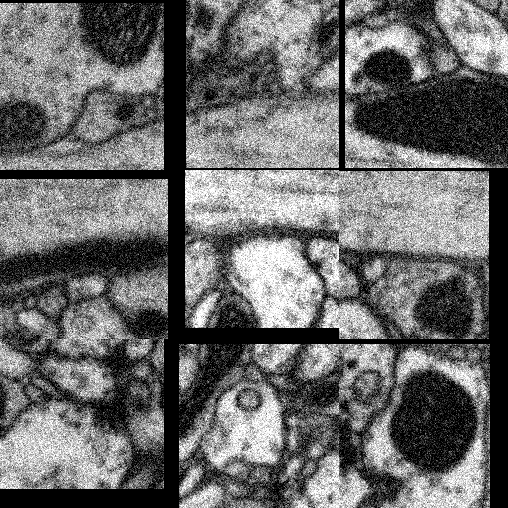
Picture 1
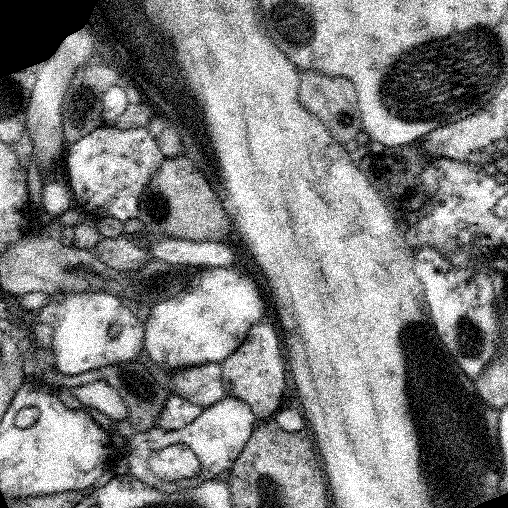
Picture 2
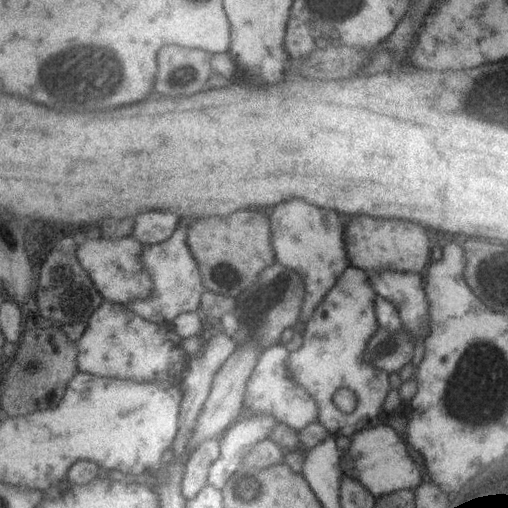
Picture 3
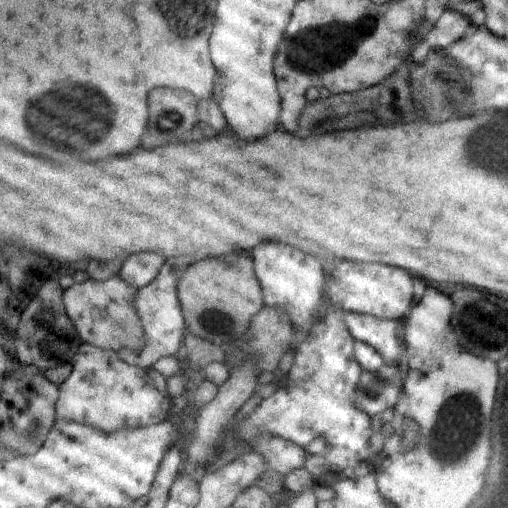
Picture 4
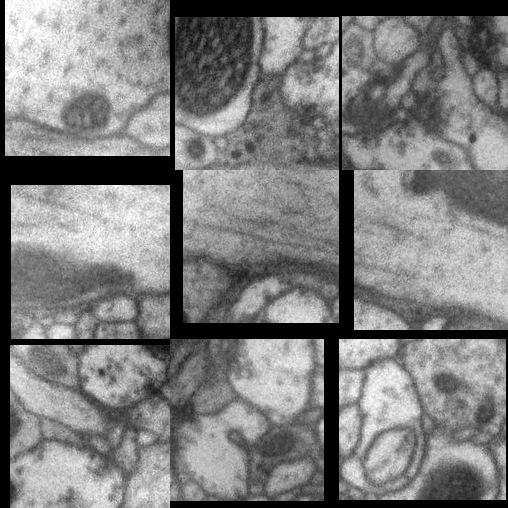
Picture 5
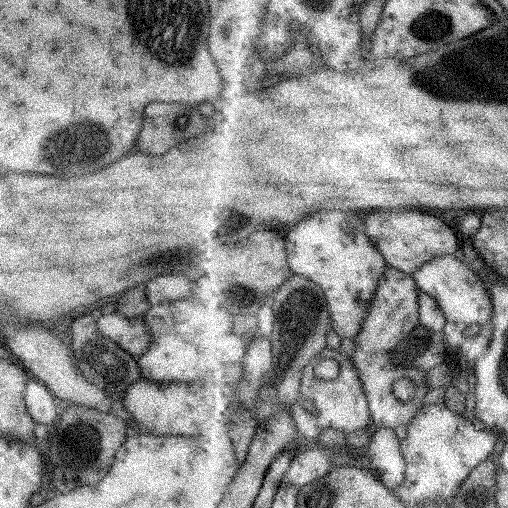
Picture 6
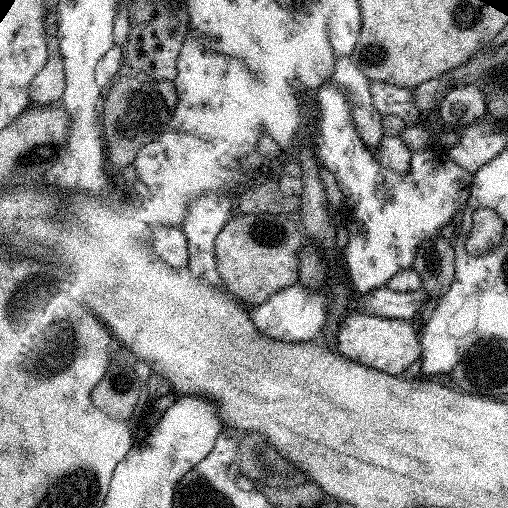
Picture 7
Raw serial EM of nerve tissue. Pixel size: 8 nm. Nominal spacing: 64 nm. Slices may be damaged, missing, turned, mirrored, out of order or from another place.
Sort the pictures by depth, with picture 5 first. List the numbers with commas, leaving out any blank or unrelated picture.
5, 2, 1, 6, 3, 4, 7

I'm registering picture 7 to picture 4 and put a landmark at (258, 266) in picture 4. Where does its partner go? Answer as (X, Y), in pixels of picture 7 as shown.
(269, 300)

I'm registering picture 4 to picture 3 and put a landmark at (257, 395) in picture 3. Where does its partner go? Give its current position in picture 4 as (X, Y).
(237, 441)

